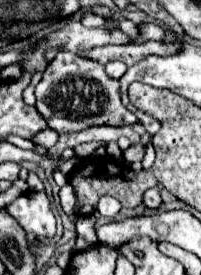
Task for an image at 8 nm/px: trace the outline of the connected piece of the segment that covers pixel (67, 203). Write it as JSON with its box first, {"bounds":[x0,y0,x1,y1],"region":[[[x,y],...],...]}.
{"bounds":[60,182,76,222],"region":[[[66,182],[62,188],[60,188],[60,204],[64,208],[64,212],[70,216],[72,222],[76,222],[76,216],[74,216],[74,204],[76,204],[76,192],[74,192],[74,186],[70,182]]]}

